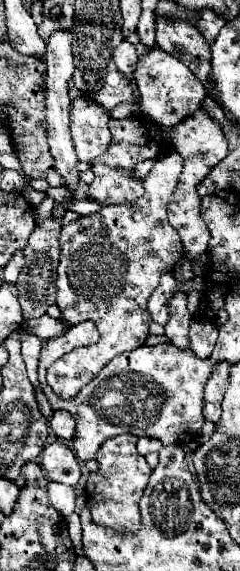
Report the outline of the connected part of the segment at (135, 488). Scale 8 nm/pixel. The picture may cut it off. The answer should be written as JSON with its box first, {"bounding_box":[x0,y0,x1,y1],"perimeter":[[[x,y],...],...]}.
{"bounding_box":[88,434,152,532],"perimeter":[[[122,434],[118,438],[110,438],[102,444],[98,450],[98,464],[100,470],[92,472],[88,476],[88,506],[92,512],[92,520],[100,526],[108,526],[112,530],[126,530],[126,532],[138,532],[140,530],[140,498],[148,484],[148,478],[152,474],[152,468],[148,466],[146,458],[136,452],[136,442],[132,434]]]}

